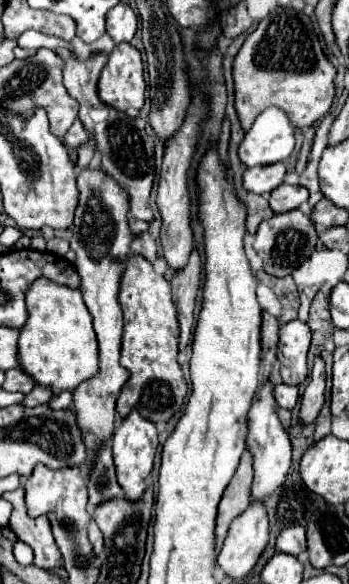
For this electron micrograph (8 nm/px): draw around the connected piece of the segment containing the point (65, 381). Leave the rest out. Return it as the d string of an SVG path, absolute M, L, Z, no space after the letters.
M37 278L25 292L25 304L29 318L19 336L19 362L23 370L29 372L37 384L51 386L53 394L75 390L75 386L95 374L99 364L93 320L81 292Z

